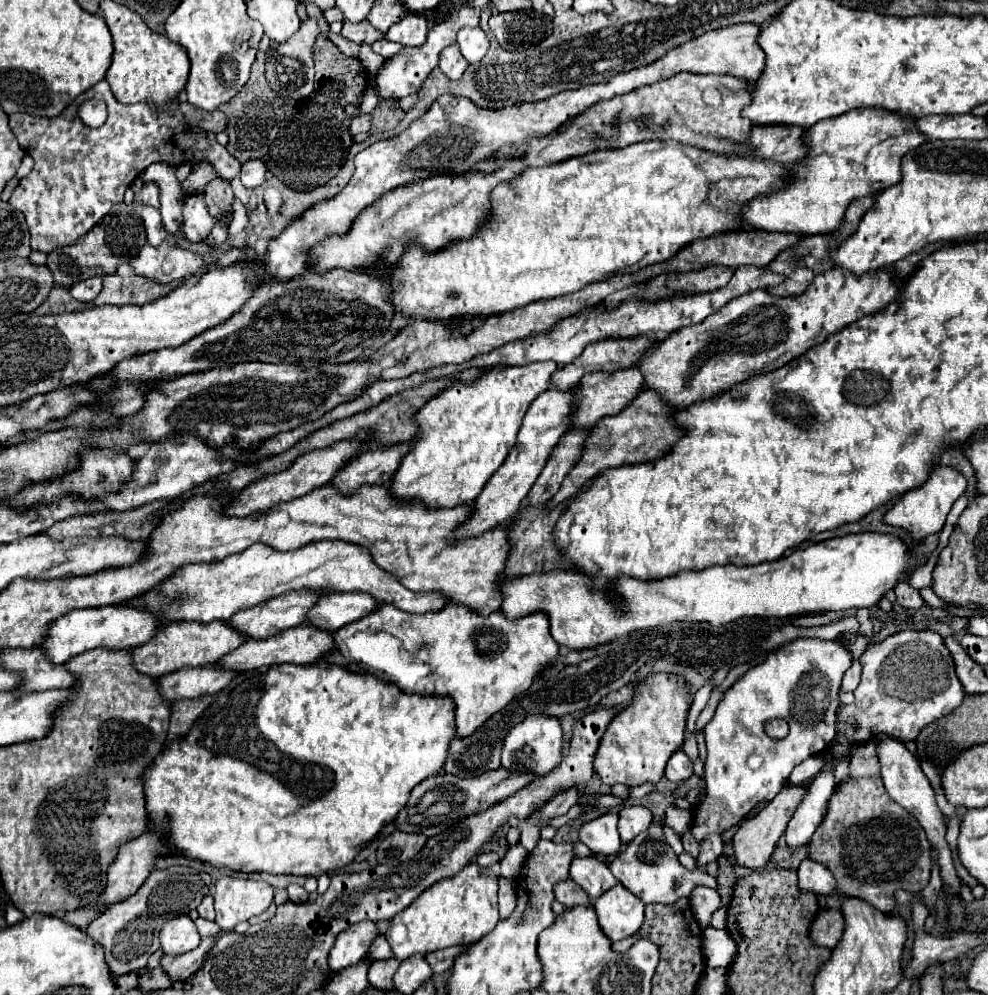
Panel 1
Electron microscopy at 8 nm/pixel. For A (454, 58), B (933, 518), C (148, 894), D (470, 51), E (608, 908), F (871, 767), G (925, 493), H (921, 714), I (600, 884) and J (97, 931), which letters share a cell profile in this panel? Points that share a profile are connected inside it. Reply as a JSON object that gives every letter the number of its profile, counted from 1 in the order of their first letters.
{"A":1,"B":2,"C":3,"D":4,"E":5,"F":6,"G":2,"H":7,"I":8,"J":3}

